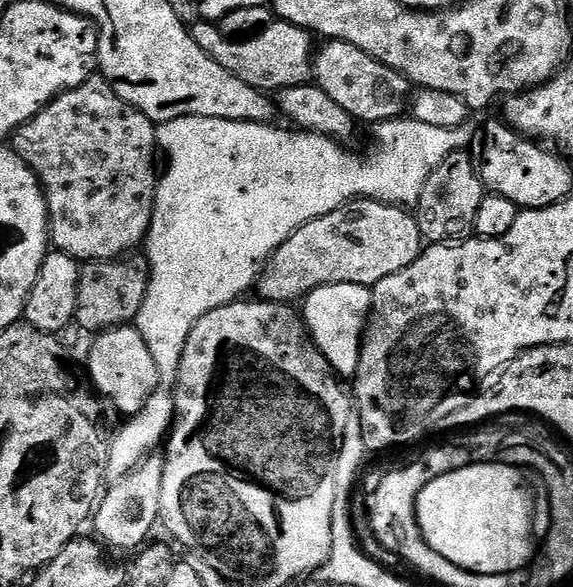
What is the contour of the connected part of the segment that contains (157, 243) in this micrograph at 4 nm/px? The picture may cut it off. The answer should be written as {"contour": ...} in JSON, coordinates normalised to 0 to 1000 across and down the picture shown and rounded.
{"contour":[[[316,199],[293,210],[276,211],[274,216],[274,250],[279,259],[291,262],[291,286],[283,286],[277,302],[277,319],[271,325],[271,354],[267,356],[267,376],[264,390],[257,397],[253,409],[253,433],[257,443],[264,448],[264,477],[260,479],[260,499],[253,499],[253,520],[246,520],[246,533],[239,533],[232,555],[253,574],[253,584],[260,588],[260,601],[267,601],[267,615],[274,615],[274,639],[277,654],[274,663],[253,683],[253,690],[239,705],[227,709],[222,721],[199,743],[190,748],[190,767],[187,770],[187,802],[201,813],[223,809],[225,804],[241,796],[258,775],[272,767],[271,761],[286,753],[305,719],[305,658],[312,647],[312,630],[316,629],[316,608],[323,601],[323,584],[330,581],[330,567],[358,533],[372,526],[386,526],[393,520],[422,511],[431,494],[443,491],[452,479],[452,467],[457,465],[459,455],[466,450],[473,433],[487,422],[496,411],[508,402],[525,383],[532,383],[548,373],[567,370],[581,363],[590,353],[604,353],[614,342],[630,339],[654,339],[660,346],[688,346],[693,353],[705,356],[716,354],[731,344],[735,322],[742,322],[742,308],[749,308],[749,295],[799,257],[815,257],[817,252],[831,242],[832,223],[822,218],[822,213],[810,213],[798,220],[763,220],[759,213],[742,213],[728,206],[723,199],[698,199],[681,203],[670,210],[660,211],[654,223],[654,252],[632,271],[627,264],[618,264],[600,245],[576,237],[572,230],[546,230],[539,223],[524,223],[520,220],[501,220],[508,223],[492,223],[487,213],[468,213],[462,210],[422,210],[421,206],[393,206],[391,203],[373,203],[372,199]]]}

